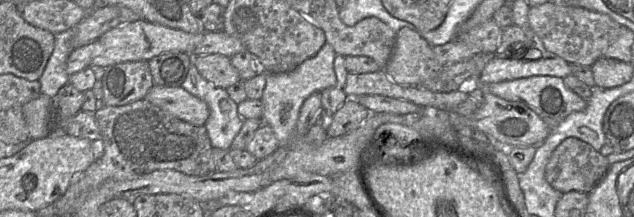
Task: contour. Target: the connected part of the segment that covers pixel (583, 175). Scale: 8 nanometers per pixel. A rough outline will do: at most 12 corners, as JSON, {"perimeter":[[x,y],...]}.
{"perimeter":[[570,137],[545,178],[557,191],[590,193],[610,169],[606,156]]}

